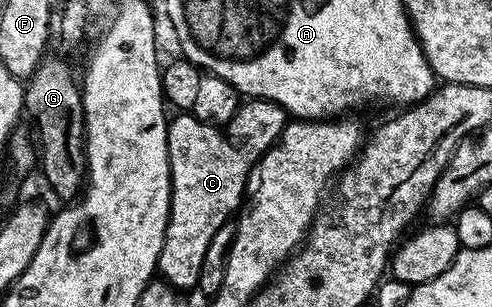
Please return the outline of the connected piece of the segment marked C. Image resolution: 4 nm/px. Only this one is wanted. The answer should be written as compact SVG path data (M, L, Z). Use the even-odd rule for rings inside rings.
M250 99L221 127L191 117L189 113L179 112L177 116L166 127L170 156L170 218L158 256L157 272L166 284L187 291L197 286L212 235L227 228L229 221L226 220L239 212L248 193L250 175L288 124L288 114L273 101Z

